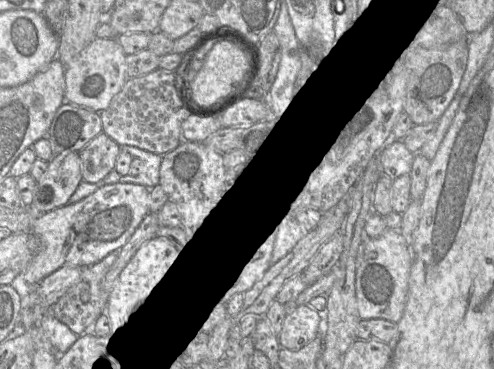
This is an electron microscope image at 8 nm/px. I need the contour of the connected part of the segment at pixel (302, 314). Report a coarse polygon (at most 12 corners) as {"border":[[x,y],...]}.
{"border":[[299,305],[278,335],[281,347],[297,351],[318,335],[317,310]]}

